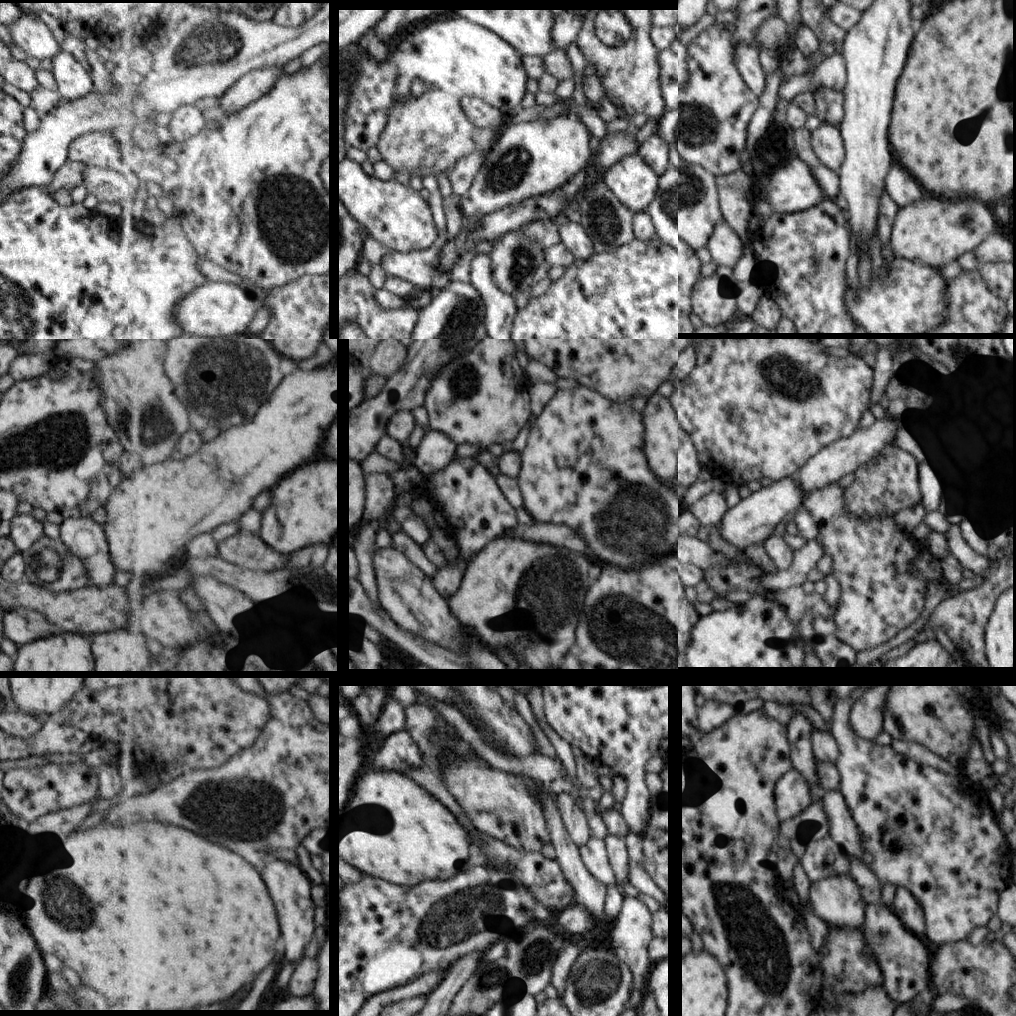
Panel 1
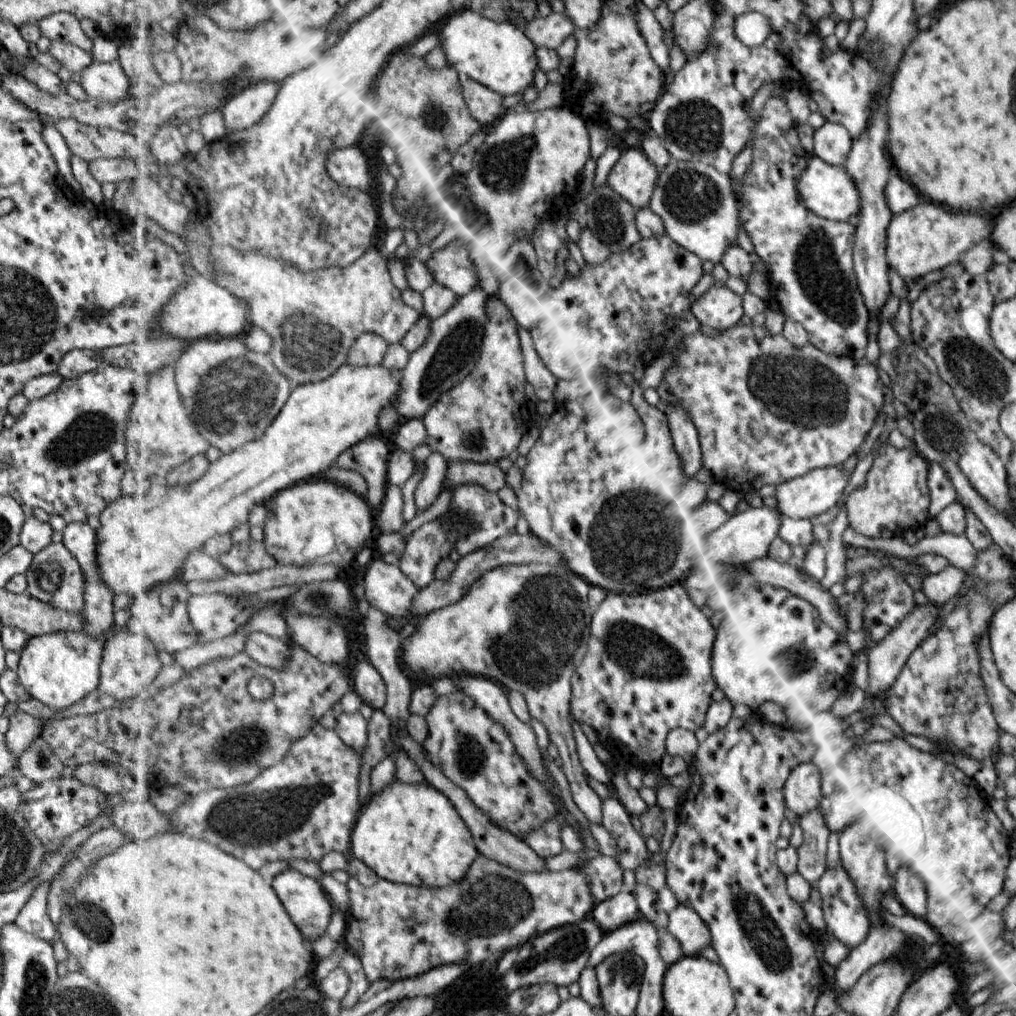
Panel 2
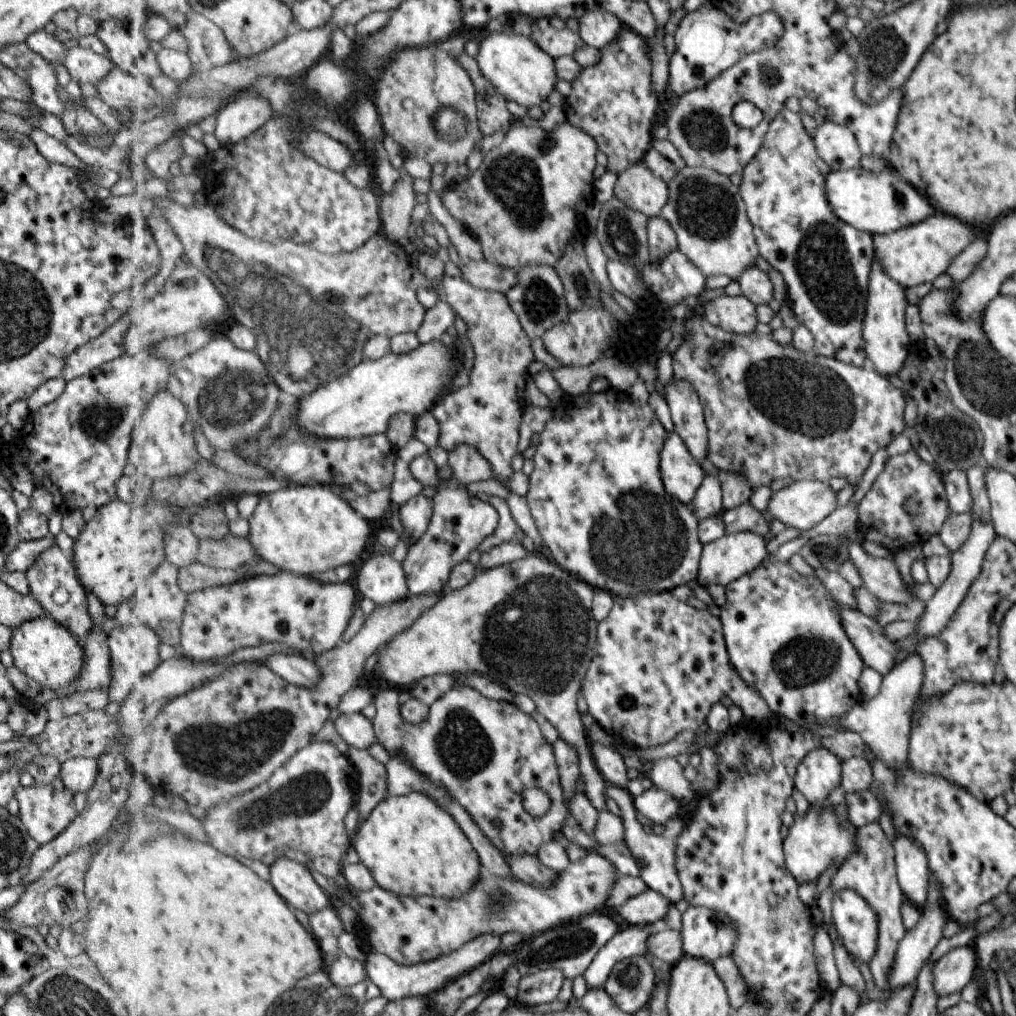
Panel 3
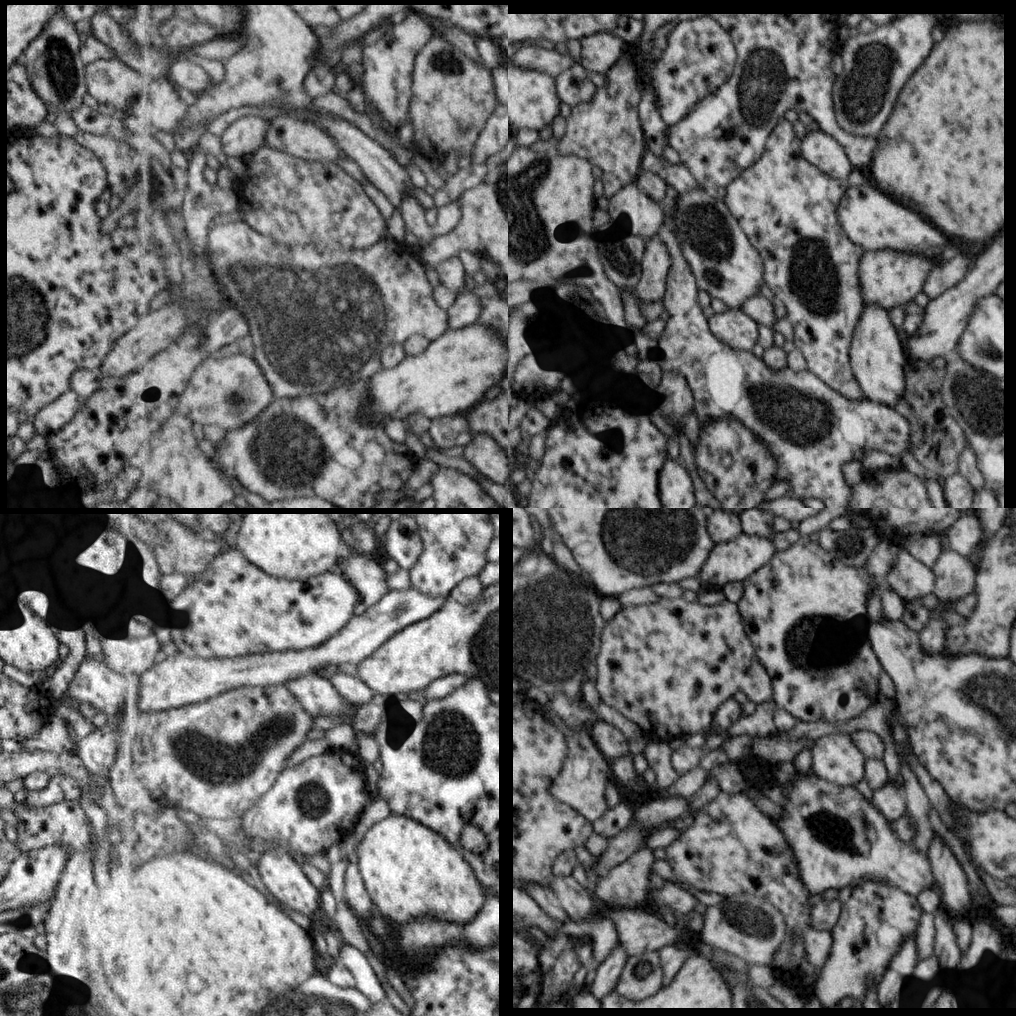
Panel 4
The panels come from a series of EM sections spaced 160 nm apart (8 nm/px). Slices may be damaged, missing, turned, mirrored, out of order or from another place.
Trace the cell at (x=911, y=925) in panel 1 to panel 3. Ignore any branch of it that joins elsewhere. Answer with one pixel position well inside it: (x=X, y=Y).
(x=912, y=871)

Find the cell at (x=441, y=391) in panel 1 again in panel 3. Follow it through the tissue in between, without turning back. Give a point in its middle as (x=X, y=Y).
(x=488, y=414)

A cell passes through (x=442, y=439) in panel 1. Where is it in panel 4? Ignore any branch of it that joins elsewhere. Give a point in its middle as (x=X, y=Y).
(x=404, y=545)

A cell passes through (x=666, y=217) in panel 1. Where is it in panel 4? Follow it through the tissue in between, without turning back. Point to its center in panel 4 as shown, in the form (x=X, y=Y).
(x=727, y=265)

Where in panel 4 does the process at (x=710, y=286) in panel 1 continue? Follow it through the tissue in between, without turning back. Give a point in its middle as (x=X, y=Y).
(x=735, y=328)

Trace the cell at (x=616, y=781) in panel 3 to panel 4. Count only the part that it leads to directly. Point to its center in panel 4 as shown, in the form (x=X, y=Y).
(x=612, y=741)

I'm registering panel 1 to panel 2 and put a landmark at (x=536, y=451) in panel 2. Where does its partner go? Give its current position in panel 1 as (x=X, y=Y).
(x=543, y=438)

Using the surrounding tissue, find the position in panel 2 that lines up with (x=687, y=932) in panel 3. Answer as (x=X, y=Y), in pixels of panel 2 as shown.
(x=690, y=936)

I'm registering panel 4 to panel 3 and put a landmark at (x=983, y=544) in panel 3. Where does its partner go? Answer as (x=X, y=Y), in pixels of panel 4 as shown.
(x=987, y=536)

